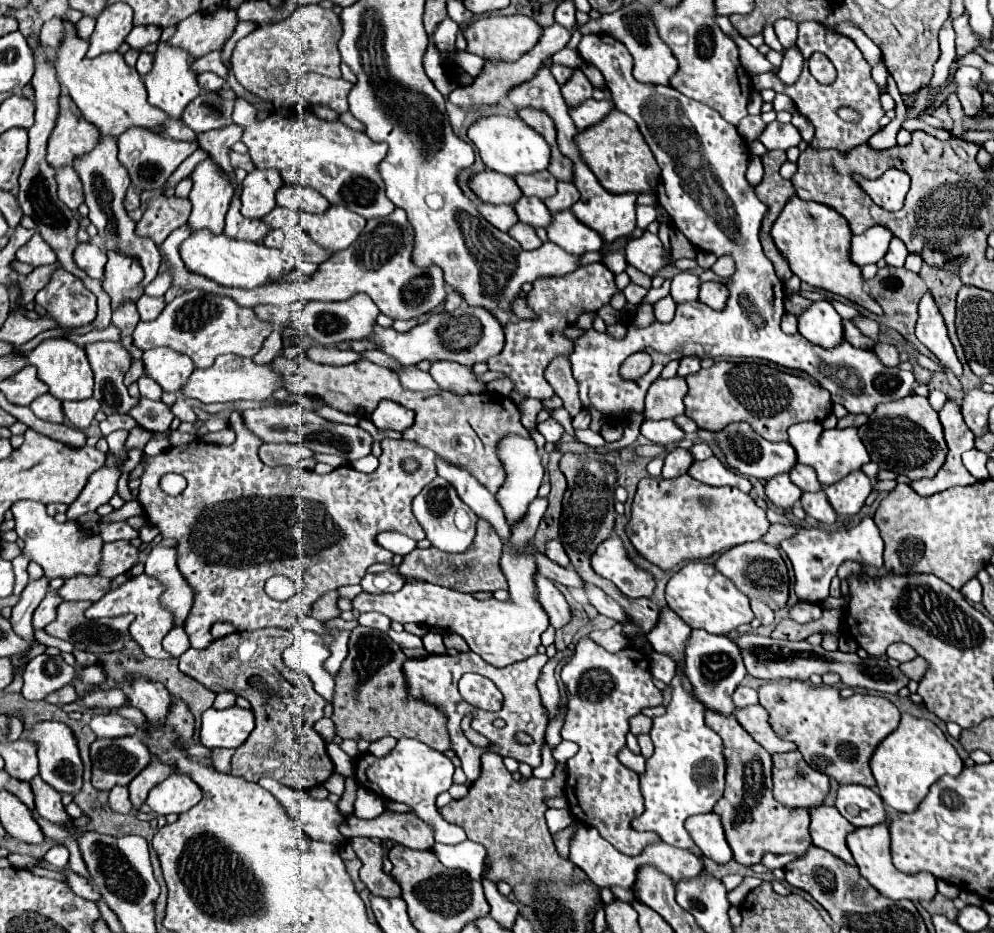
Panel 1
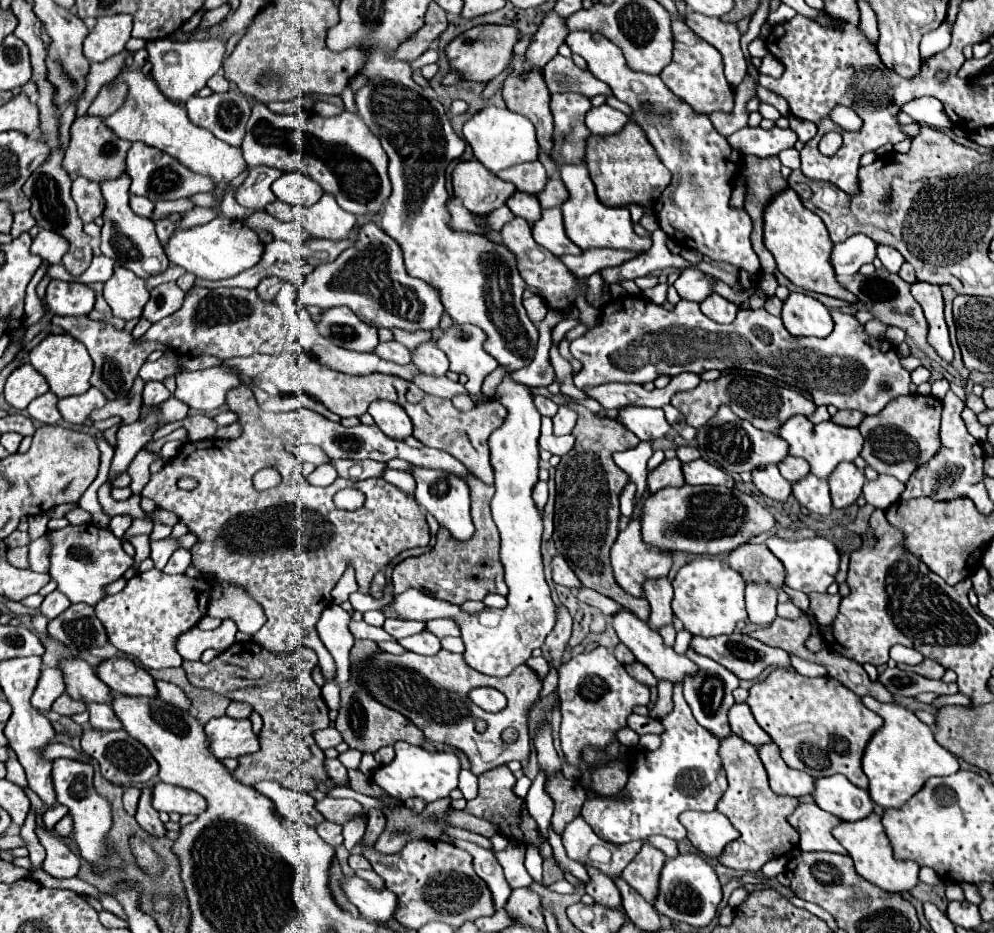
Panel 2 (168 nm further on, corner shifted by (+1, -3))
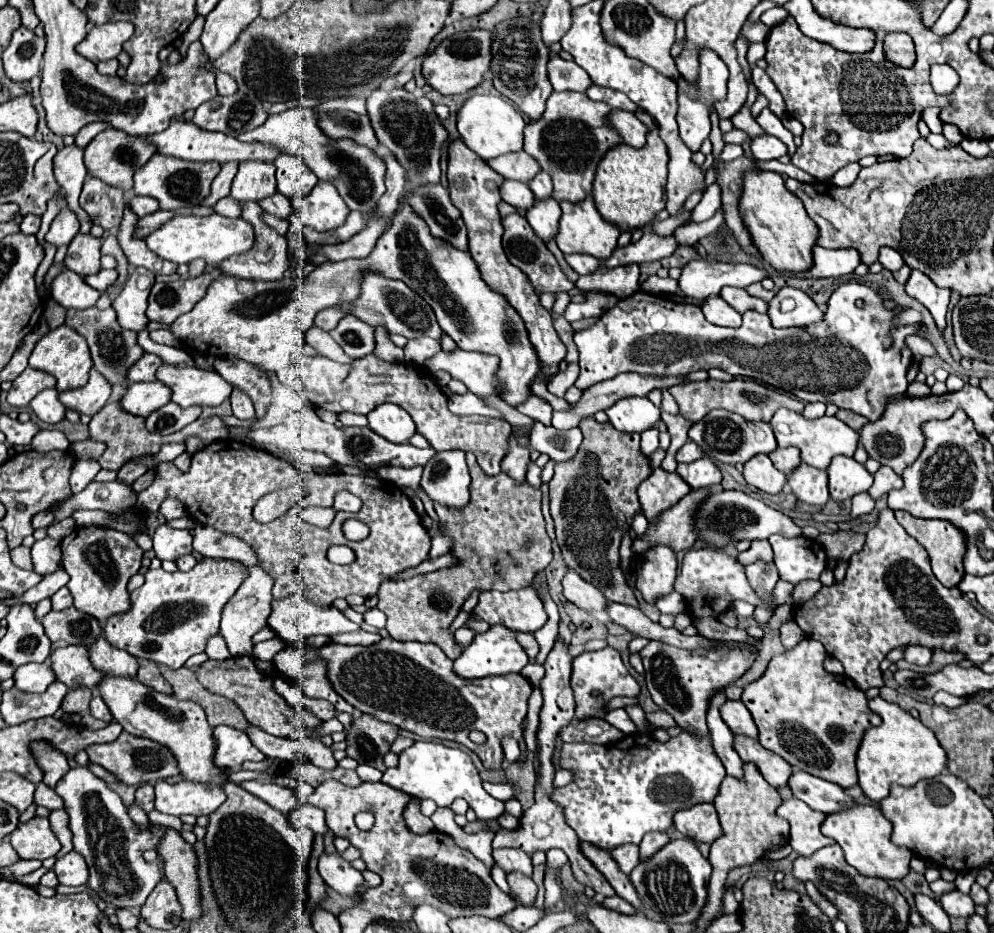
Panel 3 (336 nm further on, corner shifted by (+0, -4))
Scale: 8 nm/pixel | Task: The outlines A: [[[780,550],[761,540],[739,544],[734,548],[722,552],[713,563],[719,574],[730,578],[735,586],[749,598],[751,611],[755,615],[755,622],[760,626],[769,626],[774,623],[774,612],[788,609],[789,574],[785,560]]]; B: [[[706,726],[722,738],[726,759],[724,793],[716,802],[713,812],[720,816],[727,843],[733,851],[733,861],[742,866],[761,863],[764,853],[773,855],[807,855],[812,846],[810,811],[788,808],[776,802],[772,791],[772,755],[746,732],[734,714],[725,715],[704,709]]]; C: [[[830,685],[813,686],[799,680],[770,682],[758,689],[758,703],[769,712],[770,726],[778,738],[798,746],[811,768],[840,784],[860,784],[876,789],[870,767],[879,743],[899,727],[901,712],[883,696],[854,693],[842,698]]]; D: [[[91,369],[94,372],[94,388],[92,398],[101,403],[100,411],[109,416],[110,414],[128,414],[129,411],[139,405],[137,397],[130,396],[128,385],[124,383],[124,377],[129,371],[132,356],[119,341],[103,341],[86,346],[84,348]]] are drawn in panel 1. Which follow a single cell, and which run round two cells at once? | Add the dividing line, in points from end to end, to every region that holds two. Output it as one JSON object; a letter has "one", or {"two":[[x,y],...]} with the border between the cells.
{"A":{"two":[[750,601],[753,598],[759,598],[773,613]]},"B":"one","C":"one","D":"one"}

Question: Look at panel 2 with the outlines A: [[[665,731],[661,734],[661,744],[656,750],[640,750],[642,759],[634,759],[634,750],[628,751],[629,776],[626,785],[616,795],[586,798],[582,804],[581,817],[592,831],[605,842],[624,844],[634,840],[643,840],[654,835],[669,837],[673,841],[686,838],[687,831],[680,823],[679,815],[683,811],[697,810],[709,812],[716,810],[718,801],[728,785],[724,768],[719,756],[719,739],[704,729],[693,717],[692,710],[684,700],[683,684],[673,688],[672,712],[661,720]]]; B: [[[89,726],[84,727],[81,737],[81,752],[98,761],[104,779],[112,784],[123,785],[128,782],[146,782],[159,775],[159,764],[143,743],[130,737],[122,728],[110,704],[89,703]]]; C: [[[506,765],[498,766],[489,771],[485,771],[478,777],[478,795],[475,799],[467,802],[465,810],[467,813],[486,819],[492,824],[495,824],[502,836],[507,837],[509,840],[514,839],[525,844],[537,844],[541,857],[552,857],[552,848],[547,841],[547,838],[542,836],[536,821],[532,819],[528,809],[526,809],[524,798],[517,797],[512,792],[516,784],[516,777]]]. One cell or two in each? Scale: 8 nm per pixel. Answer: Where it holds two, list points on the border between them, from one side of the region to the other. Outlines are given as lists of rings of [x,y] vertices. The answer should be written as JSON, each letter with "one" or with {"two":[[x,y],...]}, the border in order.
{"A":"one","B":{"two":[[88,727],[106,730],[121,728]]},"C":"one"}

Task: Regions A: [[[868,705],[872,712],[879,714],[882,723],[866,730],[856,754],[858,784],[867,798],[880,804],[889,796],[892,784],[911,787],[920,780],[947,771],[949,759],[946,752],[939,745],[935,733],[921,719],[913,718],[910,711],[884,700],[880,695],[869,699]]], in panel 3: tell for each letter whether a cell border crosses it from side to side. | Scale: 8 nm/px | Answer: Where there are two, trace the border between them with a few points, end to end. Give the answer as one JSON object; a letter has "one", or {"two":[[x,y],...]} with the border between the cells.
{"A":"one"}

